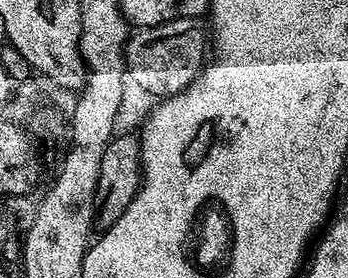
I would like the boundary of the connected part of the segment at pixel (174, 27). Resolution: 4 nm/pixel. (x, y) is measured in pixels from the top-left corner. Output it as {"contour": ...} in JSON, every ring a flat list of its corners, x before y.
{"contour":[[173,19,155,27,135,30,129,36,124,56,129,82,150,95,158,95,154,97,175,95,184,90,208,59,208,35,198,25,193,19]]}

